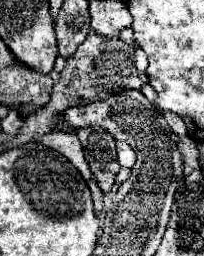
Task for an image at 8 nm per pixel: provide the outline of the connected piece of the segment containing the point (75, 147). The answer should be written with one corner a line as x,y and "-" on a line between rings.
52,131
48,135
43,135
37,142
44,143
46,147
50,149
56,149
60,151
80,173
86,181
92,179
92,173
86,165
86,159
84,159
84,153
82,153
82,145
76,137
76,133
64,133
64,131

